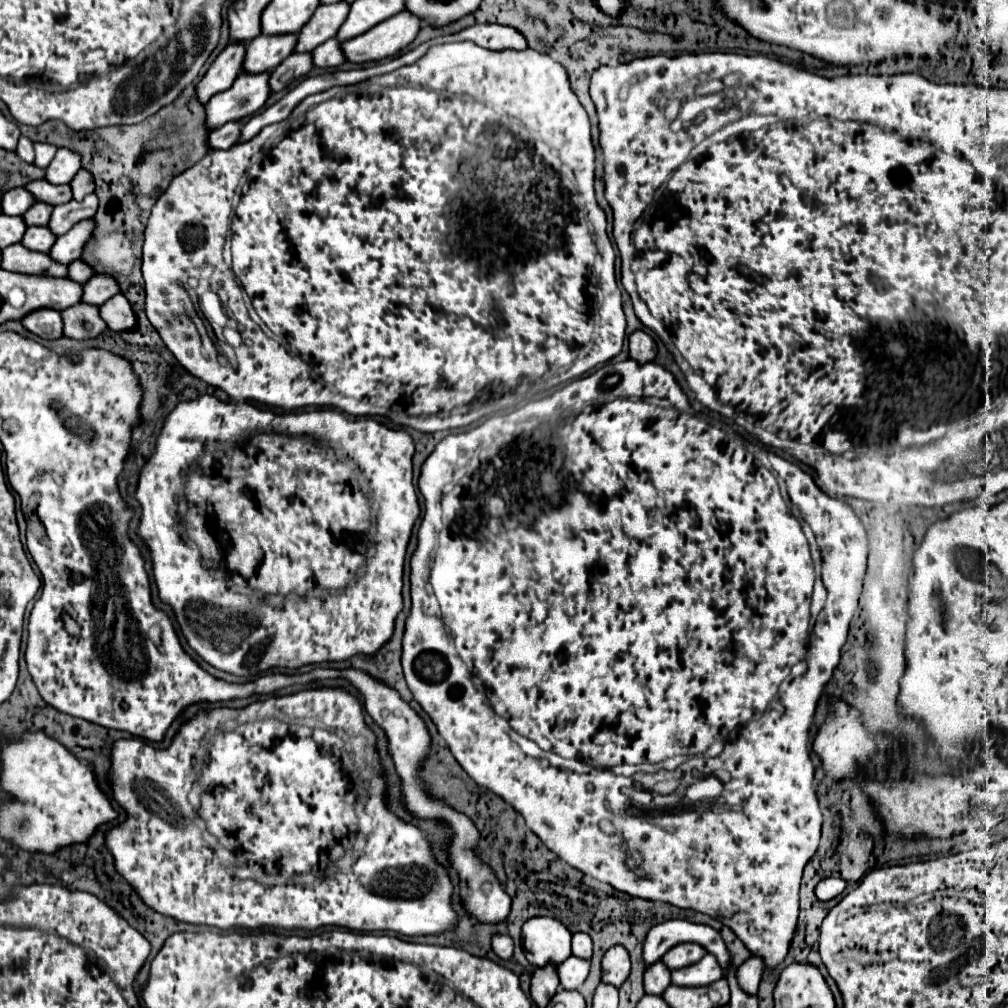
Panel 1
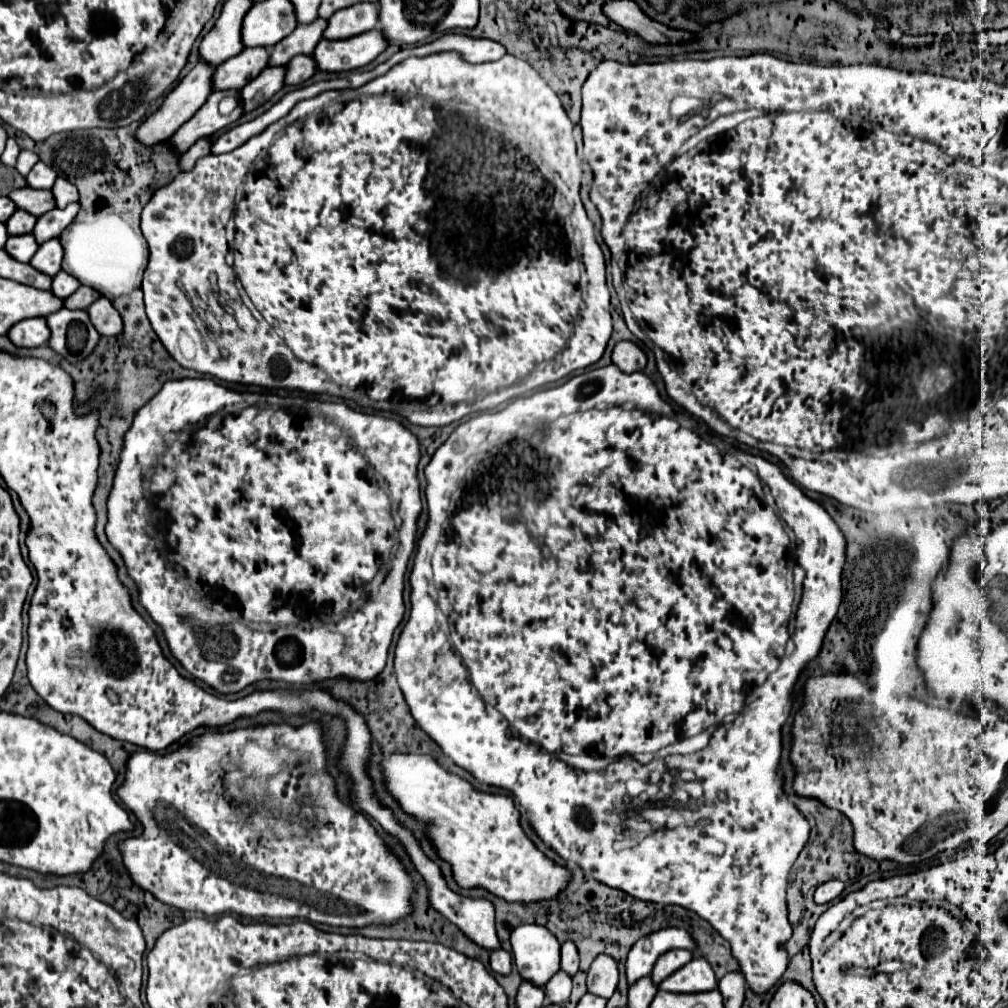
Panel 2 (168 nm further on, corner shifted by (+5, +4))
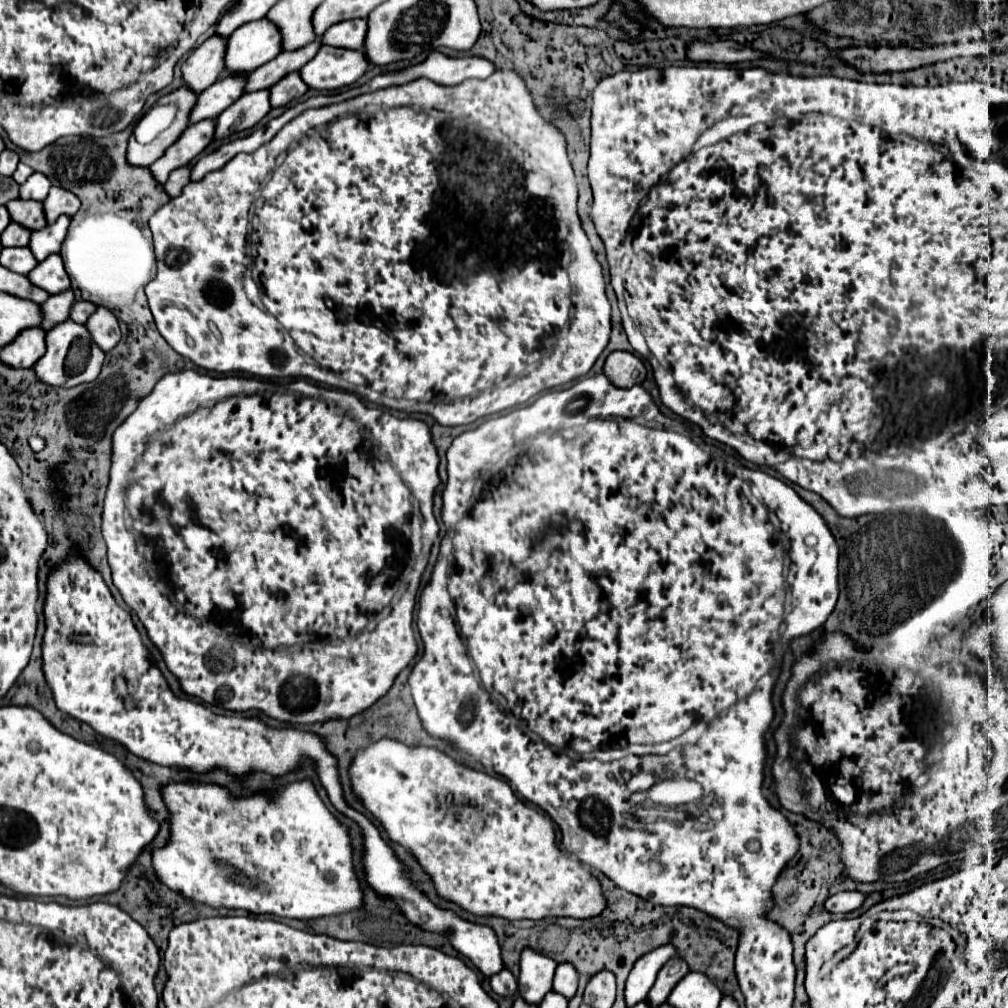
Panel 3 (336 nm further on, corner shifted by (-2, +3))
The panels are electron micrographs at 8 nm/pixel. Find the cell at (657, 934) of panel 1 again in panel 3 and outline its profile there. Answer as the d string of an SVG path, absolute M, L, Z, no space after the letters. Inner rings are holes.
M664 945L664 947L654 949L652 953L646 953L644 957L636 961L636 965L632 967L626 979L626 991L624 991L626 1007L634 1007L636 1003L646 999L650 987L656 981L660 967L674 955L676 955L676 949L672 945Z

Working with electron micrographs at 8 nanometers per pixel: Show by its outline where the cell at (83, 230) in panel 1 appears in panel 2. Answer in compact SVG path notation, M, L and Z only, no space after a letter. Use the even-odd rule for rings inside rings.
M51 238L43 246L39 246L35 256L31 258L31 266L37 268L39 272L55 276L61 270L61 260L63 260L63 246L59 238Z

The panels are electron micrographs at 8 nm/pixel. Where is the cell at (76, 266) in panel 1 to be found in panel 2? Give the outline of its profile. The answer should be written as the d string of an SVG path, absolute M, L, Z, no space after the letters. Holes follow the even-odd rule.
M61 270L61 272L53 278L51 290L55 292L55 296L67 298L67 296L71 296L79 286L81 286L81 284L79 284L79 280L75 280L75 276L71 276L71 274L67 274L67 272Z

